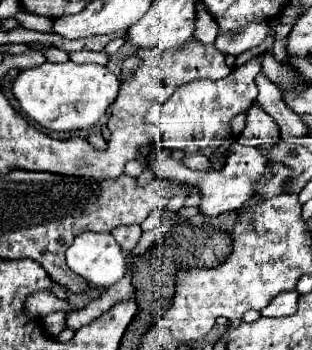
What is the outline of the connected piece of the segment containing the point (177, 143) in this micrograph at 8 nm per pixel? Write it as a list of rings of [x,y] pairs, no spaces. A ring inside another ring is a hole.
[[[252,58],[242,68],[234,68],[228,78],[222,80],[196,80],[190,84],[180,86],[164,104],[156,104],[148,110],[146,122],[154,124],[158,128],[168,128],[170,138],[158,140],[158,146],[170,148],[170,150],[186,150],[194,152],[202,146],[216,146],[216,148],[228,148],[234,144],[230,136],[230,120],[248,110],[252,102],[256,100],[256,84],[254,76],[262,70],[262,60]]]

